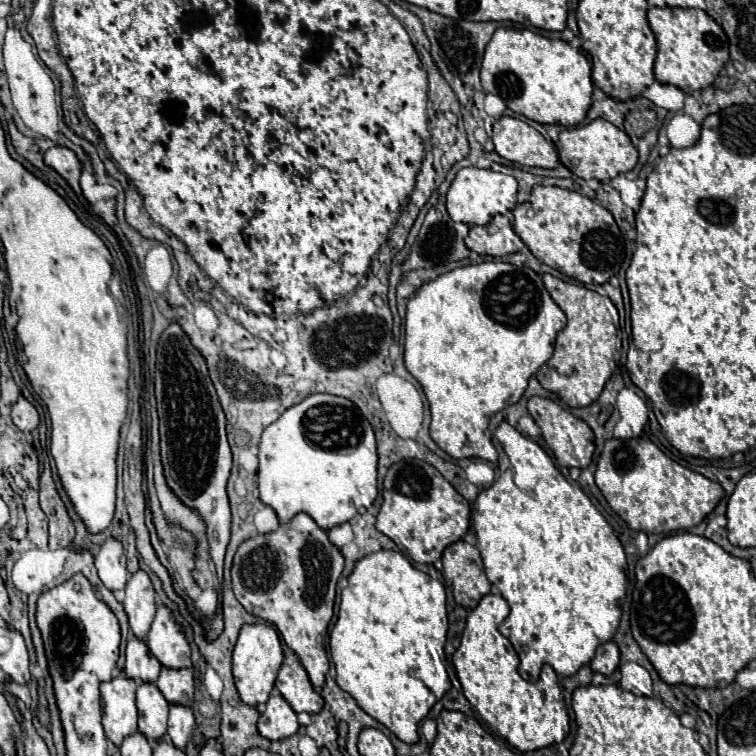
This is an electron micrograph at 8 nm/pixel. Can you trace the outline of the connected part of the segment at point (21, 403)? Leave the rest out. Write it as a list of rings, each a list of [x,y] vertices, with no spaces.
[[[18,398],[18,402],[12,406],[12,422],[22,430],[22,432],[32,432],[36,430],[40,416],[36,412],[36,408],[26,400],[26,398]]]

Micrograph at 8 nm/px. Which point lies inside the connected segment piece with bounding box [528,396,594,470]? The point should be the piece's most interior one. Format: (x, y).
(571, 440)

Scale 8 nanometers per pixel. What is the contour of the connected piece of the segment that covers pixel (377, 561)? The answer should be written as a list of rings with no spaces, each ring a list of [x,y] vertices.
[[[378,550],[356,562],[348,576],[348,586],[340,594],[338,620],[330,632],[330,656],[336,666],[336,682],[348,690],[360,708],[382,722],[402,742],[418,742],[418,724],[430,708],[450,690],[446,674],[444,642],[448,630],[446,590],[426,572],[416,570],[410,560],[398,550]]]

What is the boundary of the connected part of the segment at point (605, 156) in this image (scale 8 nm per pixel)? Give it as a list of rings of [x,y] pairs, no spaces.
[[[596,118],[584,126],[566,128],[564,132],[560,132],[556,146],[564,166],[584,180],[598,178],[600,182],[610,182],[618,174],[632,170],[638,162],[638,150],[630,142],[628,134],[602,118]]]

